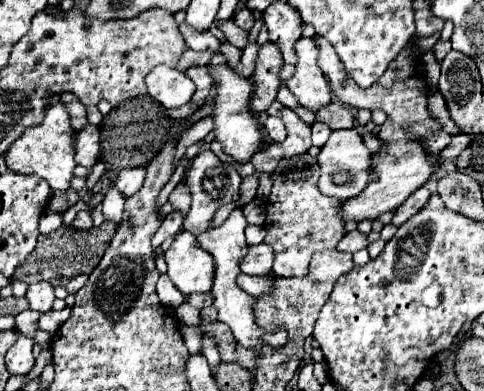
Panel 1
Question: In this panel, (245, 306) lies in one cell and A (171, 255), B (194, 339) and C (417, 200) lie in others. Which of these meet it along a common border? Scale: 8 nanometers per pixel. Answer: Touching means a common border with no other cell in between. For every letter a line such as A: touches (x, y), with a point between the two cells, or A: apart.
A: touches (211, 260)
B: apart
C: apart

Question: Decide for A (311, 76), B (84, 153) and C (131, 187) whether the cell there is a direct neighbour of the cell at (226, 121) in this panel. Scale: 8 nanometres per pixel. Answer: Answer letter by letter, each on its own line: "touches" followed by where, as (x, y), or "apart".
A: apart
B: apart
C: apart

